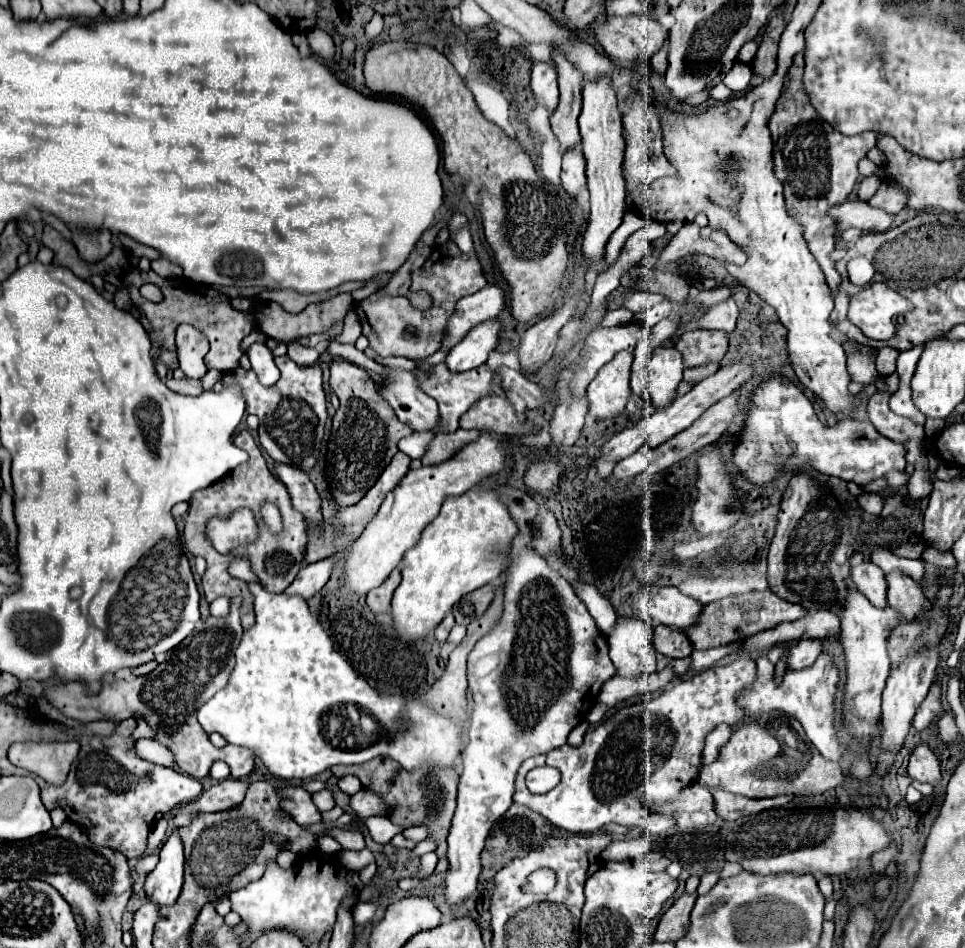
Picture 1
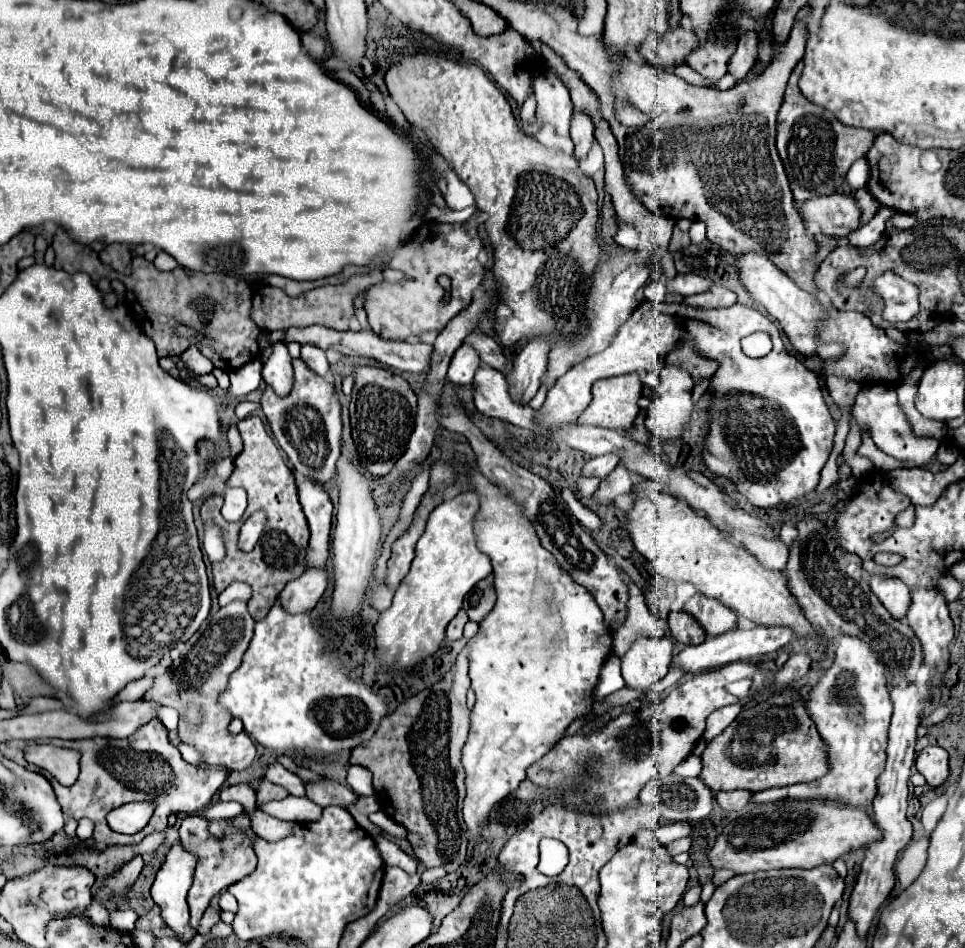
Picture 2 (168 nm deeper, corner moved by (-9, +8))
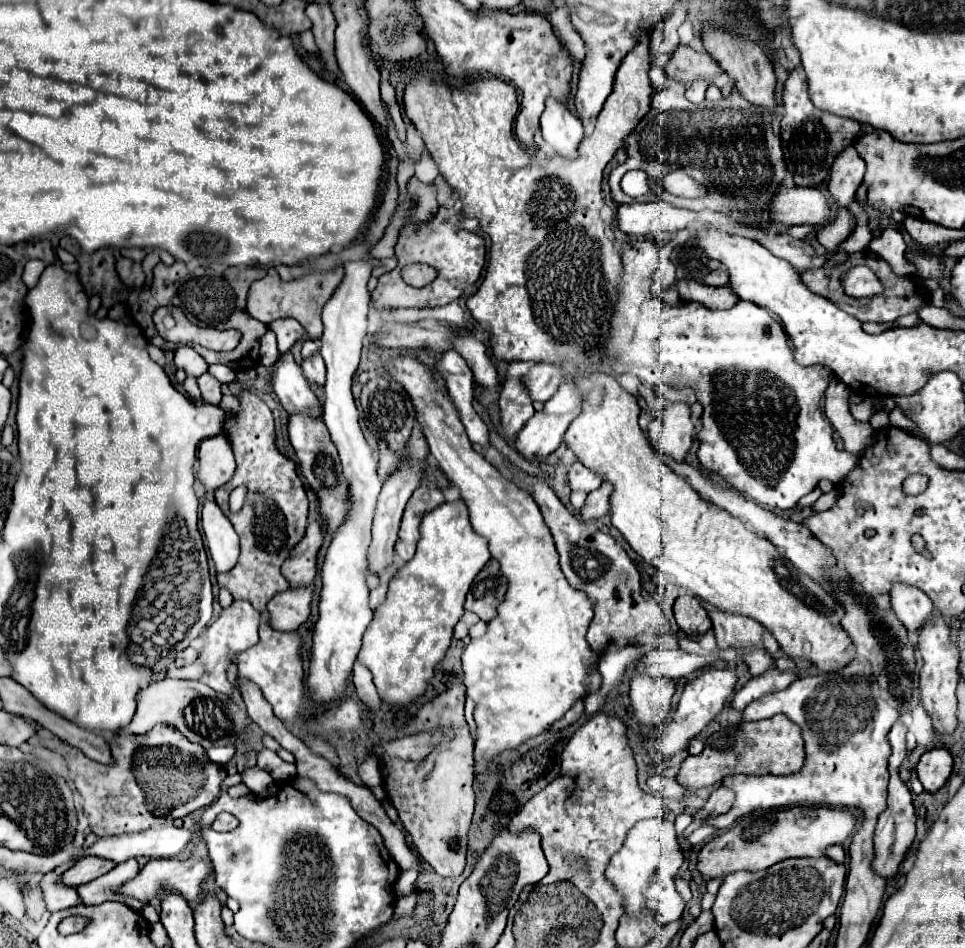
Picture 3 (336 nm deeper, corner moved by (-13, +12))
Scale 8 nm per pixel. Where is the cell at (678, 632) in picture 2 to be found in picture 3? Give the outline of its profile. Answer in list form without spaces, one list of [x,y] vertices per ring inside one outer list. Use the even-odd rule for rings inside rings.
[[[695,596],[677,598],[673,610],[675,610],[675,620],[679,628],[687,636],[701,636],[703,632],[711,630],[711,620]]]

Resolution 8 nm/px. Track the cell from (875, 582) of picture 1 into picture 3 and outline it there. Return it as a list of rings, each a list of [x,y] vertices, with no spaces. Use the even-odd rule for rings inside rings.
[[[899,582],[891,588],[889,596],[891,596],[891,608],[895,610],[897,618],[911,632],[919,630],[921,624],[927,620],[927,616],[933,612],[933,602],[919,588]]]

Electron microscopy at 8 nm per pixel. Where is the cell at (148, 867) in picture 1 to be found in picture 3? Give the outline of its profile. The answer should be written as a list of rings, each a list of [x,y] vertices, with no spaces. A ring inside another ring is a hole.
[[[131,858],[131,860],[125,860],[123,864],[117,864],[111,872],[103,874],[101,878],[83,884],[77,892],[83,898],[83,904],[101,904],[105,900],[115,900],[115,902],[123,902],[129,908],[135,906],[135,910],[143,912],[147,902],[121,894],[123,884],[133,880],[137,874],[139,874],[139,862]]]

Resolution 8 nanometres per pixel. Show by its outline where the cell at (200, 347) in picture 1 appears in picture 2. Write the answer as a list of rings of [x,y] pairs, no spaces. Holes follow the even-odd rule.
[[[191,344],[183,354],[181,354],[181,362],[187,370],[191,370],[193,374],[201,376],[201,374],[209,374],[213,370],[213,364],[209,358],[205,358],[199,348],[195,344]]]

